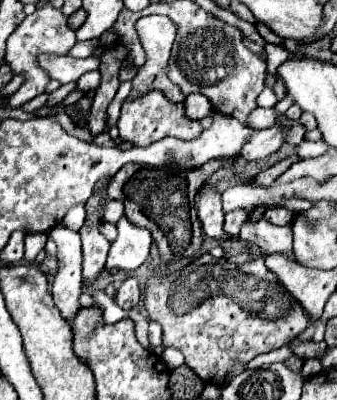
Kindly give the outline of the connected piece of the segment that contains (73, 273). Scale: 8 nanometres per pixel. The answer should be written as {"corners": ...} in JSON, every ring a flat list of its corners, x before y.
{"corners":[[54,227,48,237,58,245,58,275,52,287,52,297,64,319,70,319,80,309,80,281,82,281,82,245,80,235,66,229]]}

